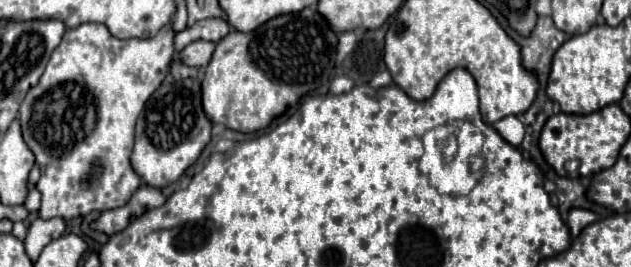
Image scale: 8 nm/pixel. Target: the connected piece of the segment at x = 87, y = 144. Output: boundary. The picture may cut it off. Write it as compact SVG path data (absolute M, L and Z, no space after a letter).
M83 23L75 29L67 29L59 47L53 51L45 73L41 75L39 83L25 95L23 103L21 103L21 111L19 111L19 121L21 121L21 131L23 131L23 139L27 141L29 149L35 153L37 163L41 167L41 179L37 183L37 189L41 191L41 209L39 209L39 217L41 219L53 219L53 217L63 217L71 220L76 217L84 217L91 211L107 211L107 209L115 209L125 205L131 195L137 191L137 187L141 185L141 177L131 169L129 163L129 155L133 149L133 129L135 129L135 121L139 117L139 113L143 111L147 99L153 95L153 91L163 83L165 75L169 73L171 61L175 55L175 45L173 45L173 23L165 25L155 37L149 39L117 39L113 37L105 25L101 23Z

